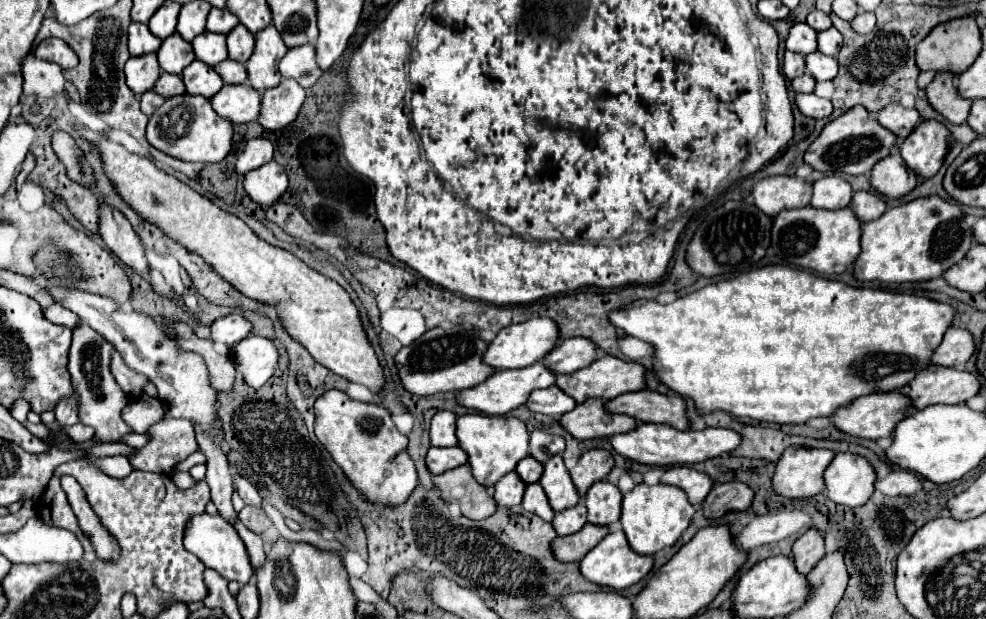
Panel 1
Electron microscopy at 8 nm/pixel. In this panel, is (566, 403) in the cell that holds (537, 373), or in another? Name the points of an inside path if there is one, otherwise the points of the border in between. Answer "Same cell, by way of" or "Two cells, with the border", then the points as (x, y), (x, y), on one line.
Two cells, with the border (525, 405), (528, 401), (528, 398), (530, 397), (530, 394), (532, 394), (534, 390), (549, 388), (550, 386), (556, 385)

